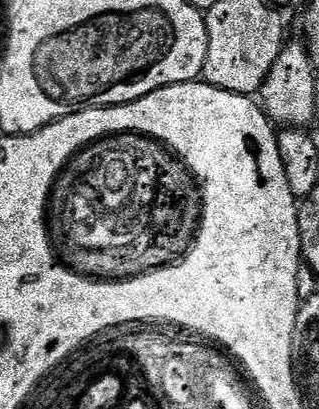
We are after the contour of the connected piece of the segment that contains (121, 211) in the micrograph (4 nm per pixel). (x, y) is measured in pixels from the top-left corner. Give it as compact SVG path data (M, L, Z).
M121 137L121 141L105 141L89 153L78 153L65 166L63 172L69 176L69 257L64 261L75 273L90 279L128 279L140 273L149 273L152 269L161 269L164 265L174 264L193 244L193 238L201 223L201 191L185 162L178 159L168 149L157 149L149 141L137 141L137 137Z

